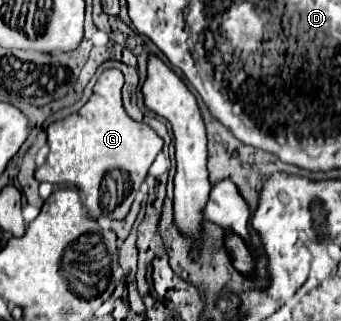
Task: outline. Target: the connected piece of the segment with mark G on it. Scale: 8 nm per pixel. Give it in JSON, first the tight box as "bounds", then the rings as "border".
{"bounds":[36,69,162,219],"border":[[[106,69],[98,77],[88,103],[78,113],[72,113],[70,117],[48,127],[50,155],[46,163],[36,169],[38,181],[74,185],[82,191],[84,207],[96,219],[100,215],[108,215],[110,219],[124,219],[128,215],[152,161],[162,151],[162,139],[156,131],[126,115],[120,95],[122,85],[122,71]]]}

